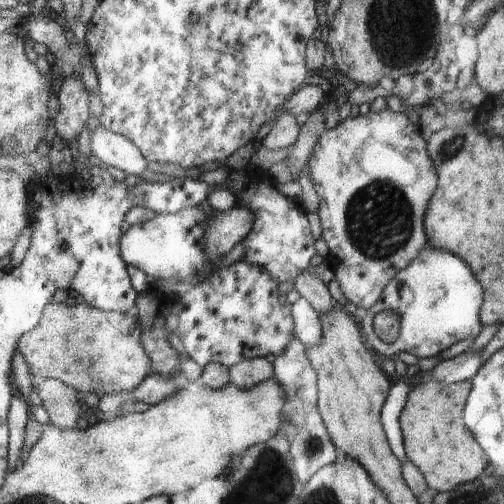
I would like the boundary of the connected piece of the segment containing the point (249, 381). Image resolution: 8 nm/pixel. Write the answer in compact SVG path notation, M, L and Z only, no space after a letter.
M266 357L246 359L229 367L230 383L234 383L241 389L256 387L263 380L272 379L273 375L274 364Z

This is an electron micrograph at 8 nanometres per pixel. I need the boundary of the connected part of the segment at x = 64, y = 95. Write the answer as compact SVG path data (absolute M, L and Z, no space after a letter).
M61 76L57 84L57 98L60 111L56 117L55 128L58 136L72 138L82 130L88 118L88 94L76 77Z

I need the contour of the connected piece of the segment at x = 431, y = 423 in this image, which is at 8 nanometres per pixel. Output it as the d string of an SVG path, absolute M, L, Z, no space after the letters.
M432 378L428 382L415 386L409 392L406 406L400 415L399 423L407 460L420 469L428 488L434 492L449 491L461 484L475 481L488 464L486 452L478 446L474 436L468 432L468 428L462 422L462 408L466 404L468 392L471 392L470 388L472 388L471 381L445 383Z

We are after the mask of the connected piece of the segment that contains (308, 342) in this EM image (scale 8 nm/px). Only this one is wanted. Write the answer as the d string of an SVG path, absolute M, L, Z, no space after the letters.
M300 297L292 305L292 312L295 318L295 336L303 341L306 347L320 343L323 336L323 329L319 320L319 313L312 308L312 305Z

